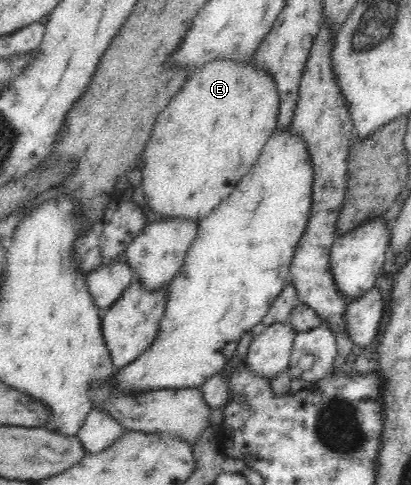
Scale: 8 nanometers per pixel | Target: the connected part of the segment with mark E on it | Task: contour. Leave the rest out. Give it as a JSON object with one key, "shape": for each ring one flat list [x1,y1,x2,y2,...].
{"shape":[[252,59,247,62,231,62,230,60,214,60,210,64,194,70,190,77,183,84,182,89,178,92,166,108,159,114,154,124,150,139,146,148,142,151,143,162,141,164,141,184,143,185,144,198,146,206,154,213,157,219,188,219,198,221,208,216,214,209,226,200,232,191,237,187,243,176,254,166,259,154,262,152,266,141,270,139,277,128,277,116,280,100,274,80,264,70,259,70,256,65,252,64]]}

